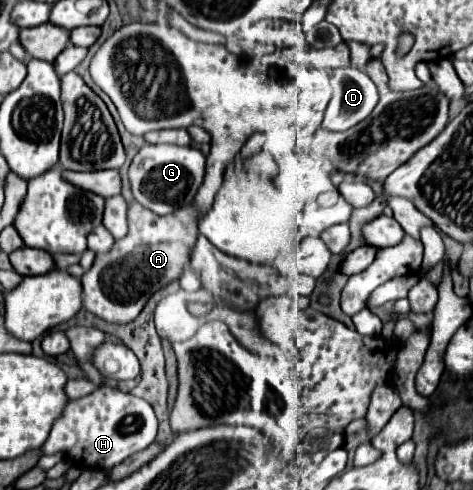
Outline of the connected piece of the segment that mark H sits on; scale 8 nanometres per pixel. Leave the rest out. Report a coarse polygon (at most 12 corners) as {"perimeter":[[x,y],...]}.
{"perimeter":[[103,386],[67,402],[43,454],[111,470],[157,436],[149,402]]}

